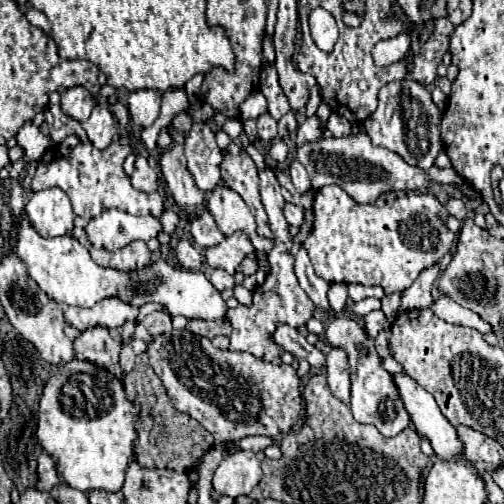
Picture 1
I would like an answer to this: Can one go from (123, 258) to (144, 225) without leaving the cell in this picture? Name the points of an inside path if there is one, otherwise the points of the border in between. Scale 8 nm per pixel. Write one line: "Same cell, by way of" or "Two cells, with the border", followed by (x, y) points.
Two cells, with the border (84, 226), (88, 239), (95, 248), (115, 251), (119, 248), (124, 248), (135, 240), (142, 240), (147, 243)

